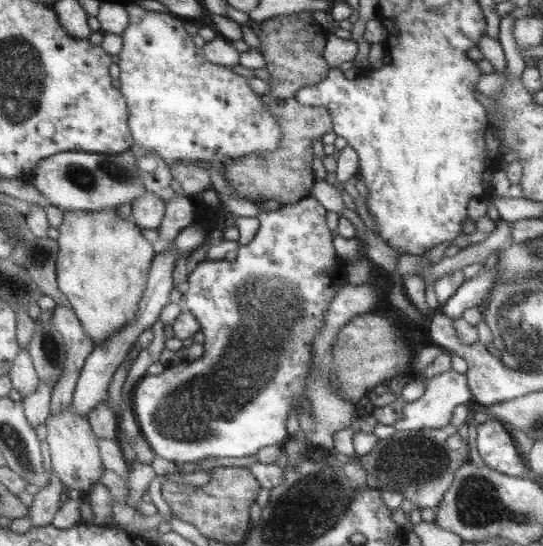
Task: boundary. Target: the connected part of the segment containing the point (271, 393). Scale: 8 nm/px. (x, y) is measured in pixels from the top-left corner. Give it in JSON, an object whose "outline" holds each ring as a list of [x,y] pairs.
{"outline":[[[312,195],[288,205],[282,205],[276,210],[270,211],[262,208],[256,215],[259,226],[254,237],[246,245],[238,247],[236,259],[233,261],[203,259],[198,265],[189,268],[189,275],[186,279],[188,288],[185,293],[182,293],[181,305],[198,321],[199,331],[204,335],[203,354],[192,362],[166,365],[158,375],[144,374],[136,383],[134,393],[132,393],[134,415],[136,415],[141,436],[148,442],[156,456],[175,464],[188,463],[205,457],[244,457],[244,455],[255,455],[258,451],[278,449],[288,440],[284,425],[290,415],[290,410],[294,409],[297,414],[304,411],[300,407],[300,399],[308,398],[306,381],[311,371],[314,336],[318,336],[318,332],[324,326],[324,321],[322,321],[324,312],[328,310],[328,304],[334,300],[336,290],[345,284],[344,268],[334,257],[333,238],[326,226],[324,215],[326,215],[326,210]]]}

